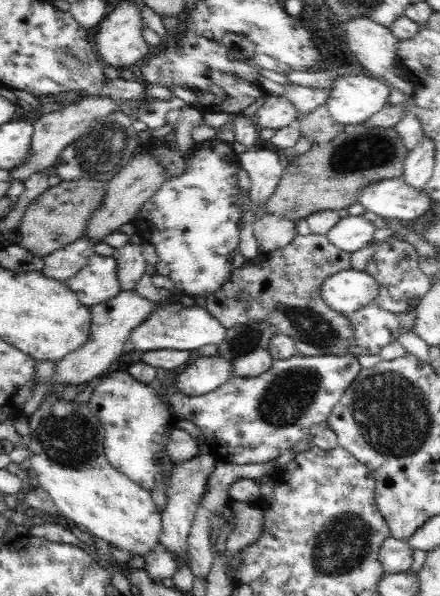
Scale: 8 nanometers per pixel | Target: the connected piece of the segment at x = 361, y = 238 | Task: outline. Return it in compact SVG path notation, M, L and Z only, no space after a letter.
M349 215L340 218L340 221L327 233L327 237L328 241L340 251L353 253L366 247L374 237L375 230L373 223L365 221L360 216Z

